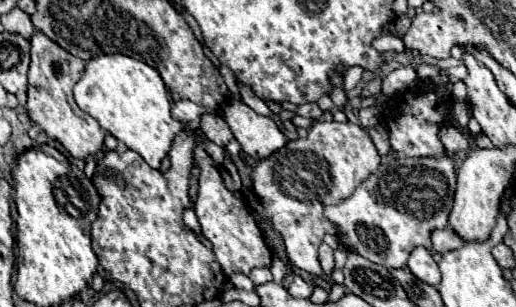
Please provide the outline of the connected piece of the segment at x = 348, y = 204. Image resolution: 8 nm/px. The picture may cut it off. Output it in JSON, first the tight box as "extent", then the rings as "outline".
{"extent":[324,157,456,269],"outline":[[[386,157],[378,171],[374,171],[360,187],[338,205],[324,207],[324,219],[338,229],[338,237],[342,245],[358,255],[384,265],[386,269],[400,269],[406,265],[410,251],[418,245],[430,249],[430,233],[434,229],[444,229],[448,225],[448,213],[452,207],[456,187],[456,173],[454,173],[454,159],[444,157]]]}

